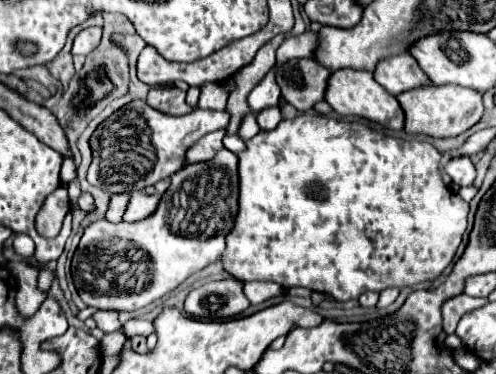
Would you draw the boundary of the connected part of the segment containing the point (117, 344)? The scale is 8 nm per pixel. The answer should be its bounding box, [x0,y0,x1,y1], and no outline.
[100,328,126,356]

